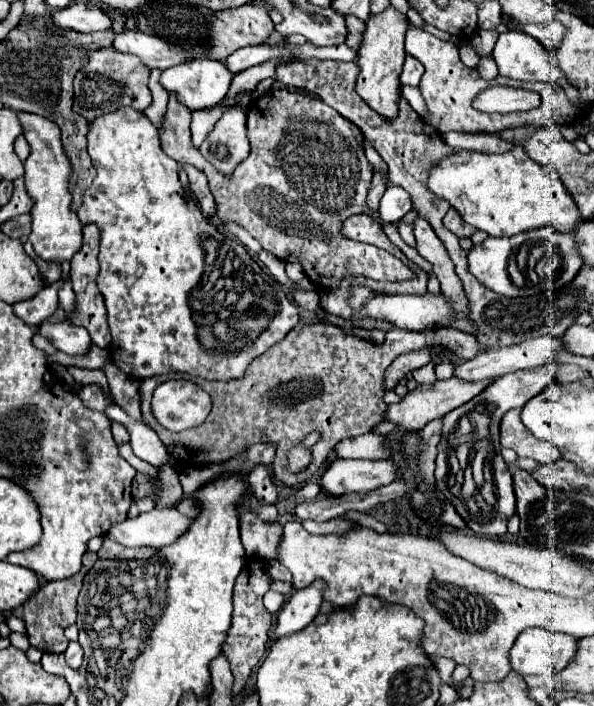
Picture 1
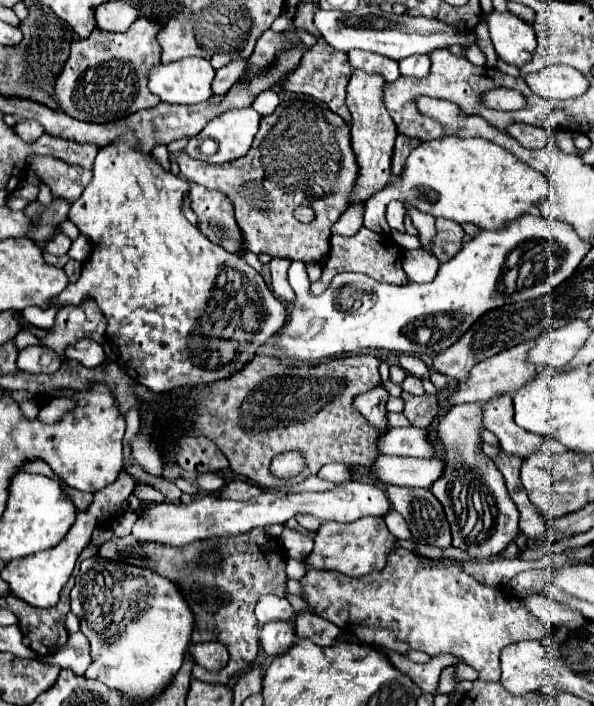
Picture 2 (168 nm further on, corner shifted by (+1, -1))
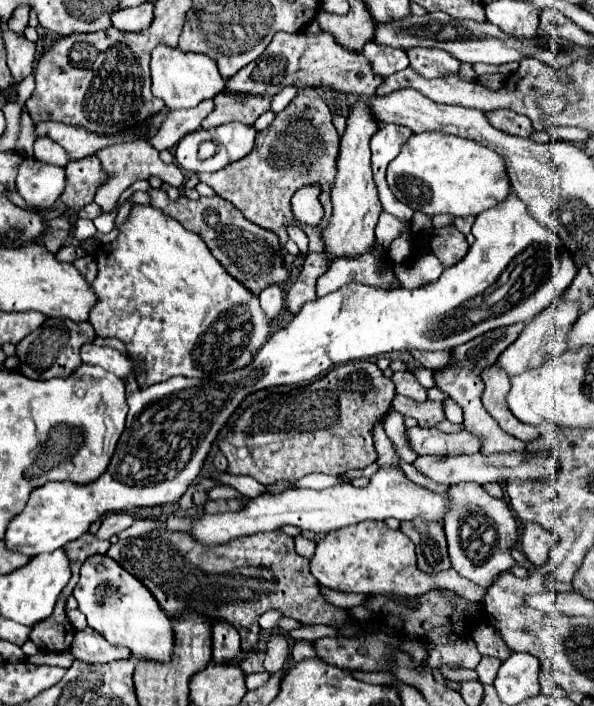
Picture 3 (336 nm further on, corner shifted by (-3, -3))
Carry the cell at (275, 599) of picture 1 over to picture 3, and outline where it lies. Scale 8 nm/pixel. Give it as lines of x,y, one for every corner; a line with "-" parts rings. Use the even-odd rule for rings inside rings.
266,610
262,616
260,616
260,628
262,630
274,630
274,628
278,628
278,622
284,618
284,614
280,612
280,610

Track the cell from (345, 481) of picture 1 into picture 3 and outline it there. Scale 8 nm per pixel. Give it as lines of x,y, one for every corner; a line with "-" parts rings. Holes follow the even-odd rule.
480,452
470,454
470,456
418,456
414,462
414,468
422,472
426,478
440,482
440,484
458,484
458,482
478,482
478,484
488,484
488,482
510,482
510,480
550,480
554,472
558,470
558,460
556,458
536,458
532,462
524,462
524,452
512,452
512,454
494,454
494,456
484,456

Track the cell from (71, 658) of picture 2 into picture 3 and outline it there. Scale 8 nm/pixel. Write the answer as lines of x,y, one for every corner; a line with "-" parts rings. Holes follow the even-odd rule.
84,628
74,634
74,642
68,650
76,660
84,660
86,664
104,664
112,660
128,658
130,652
122,646
108,644
96,630

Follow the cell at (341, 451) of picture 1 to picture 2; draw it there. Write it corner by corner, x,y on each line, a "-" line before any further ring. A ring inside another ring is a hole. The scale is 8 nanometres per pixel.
390,428
388,434
378,438
380,454
394,456
414,456
414,458
430,458
436,448
428,438
428,432
422,428

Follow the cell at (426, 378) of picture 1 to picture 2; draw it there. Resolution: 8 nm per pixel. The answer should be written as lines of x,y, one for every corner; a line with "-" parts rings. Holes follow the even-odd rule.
406,374
404,382
402,382
402,390
404,390
404,392
410,392
410,394
414,394
414,396
422,396
422,394
424,394
422,380
416,378
416,376
412,376
412,374

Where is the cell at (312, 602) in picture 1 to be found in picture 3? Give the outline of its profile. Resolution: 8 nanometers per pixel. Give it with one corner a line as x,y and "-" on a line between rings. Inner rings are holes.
272,632
268,636
266,642
266,660
264,660
264,668
266,672
274,674
280,668
284,668
284,664
290,658
290,640
286,634
282,632

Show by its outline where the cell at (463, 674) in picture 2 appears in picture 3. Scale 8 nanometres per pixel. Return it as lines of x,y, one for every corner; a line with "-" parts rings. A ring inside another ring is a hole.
482,656
482,660
480,660
482,664
478,664
478,668
476,668
476,672
478,672
478,676
480,676
480,682
482,684
494,684
494,678
496,678
496,672
498,672
498,668
500,668
500,660
494,660
494,658
486,658
486,656

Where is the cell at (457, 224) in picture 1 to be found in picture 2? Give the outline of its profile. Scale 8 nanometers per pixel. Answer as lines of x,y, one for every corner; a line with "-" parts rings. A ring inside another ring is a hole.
436,218
436,236
430,244
430,250
440,262
448,262
460,252
462,238
464,230
458,222
452,222
448,218

